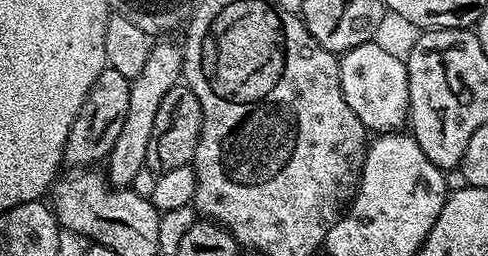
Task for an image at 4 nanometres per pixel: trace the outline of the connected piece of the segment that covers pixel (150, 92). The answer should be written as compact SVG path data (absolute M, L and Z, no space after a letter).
M161 40L161 42L152 47L150 49L149 55L147 56L147 64L143 67L143 72L139 72L139 76L137 78L132 79L129 83L129 87L131 88L131 105L127 108L127 120L123 120L123 129L120 130L119 136L115 139L115 148L111 148L111 152L109 153L107 161L104 163L103 170L109 179L110 186L114 188L129 188L132 184L132 181L136 175L138 175L139 170L146 167L145 161L147 160L147 144L151 144L151 128L155 128L155 116L159 112L159 104L163 104L163 96L167 96L167 92L171 92L171 88L175 85L178 85L182 81L183 78L183 50L180 45L177 46L173 42L163 42L167 40Z

